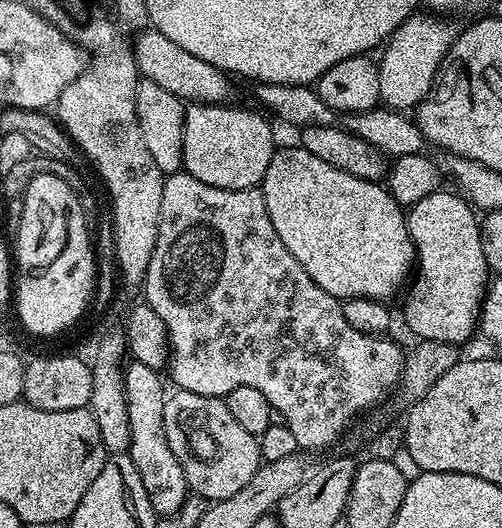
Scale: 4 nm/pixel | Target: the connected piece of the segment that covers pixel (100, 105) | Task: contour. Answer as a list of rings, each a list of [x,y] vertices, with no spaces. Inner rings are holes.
[[[107,48],[99,57],[90,61],[89,67],[81,74],[66,90],[59,96],[59,103],[57,105],[57,119],[60,124],[67,130],[68,136],[75,141],[76,149],[80,153],[83,152],[91,159],[91,164],[95,167],[97,175],[103,179],[103,184],[107,187],[107,192],[111,195],[111,225],[109,231],[114,240],[114,262],[117,265],[118,271],[123,274],[123,280],[127,284],[135,284],[135,286],[142,285],[143,274],[147,271],[149,266],[149,258],[153,258],[153,246],[157,246],[157,234],[159,233],[159,219],[161,218],[161,194],[163,193],[163,182],[165,174],[161,170],[157,170],[157,162],[153,162],[153,158],[149,155],[149,149],[145,147],[145,138],[141,138],[141,126],[139,119],[135,113],[135,95],[137,94],[137,86],[139,85],[141,77],[139,75],[139,67],[135,65],[135,57],[130,51],[127,52],[123,48]]]

